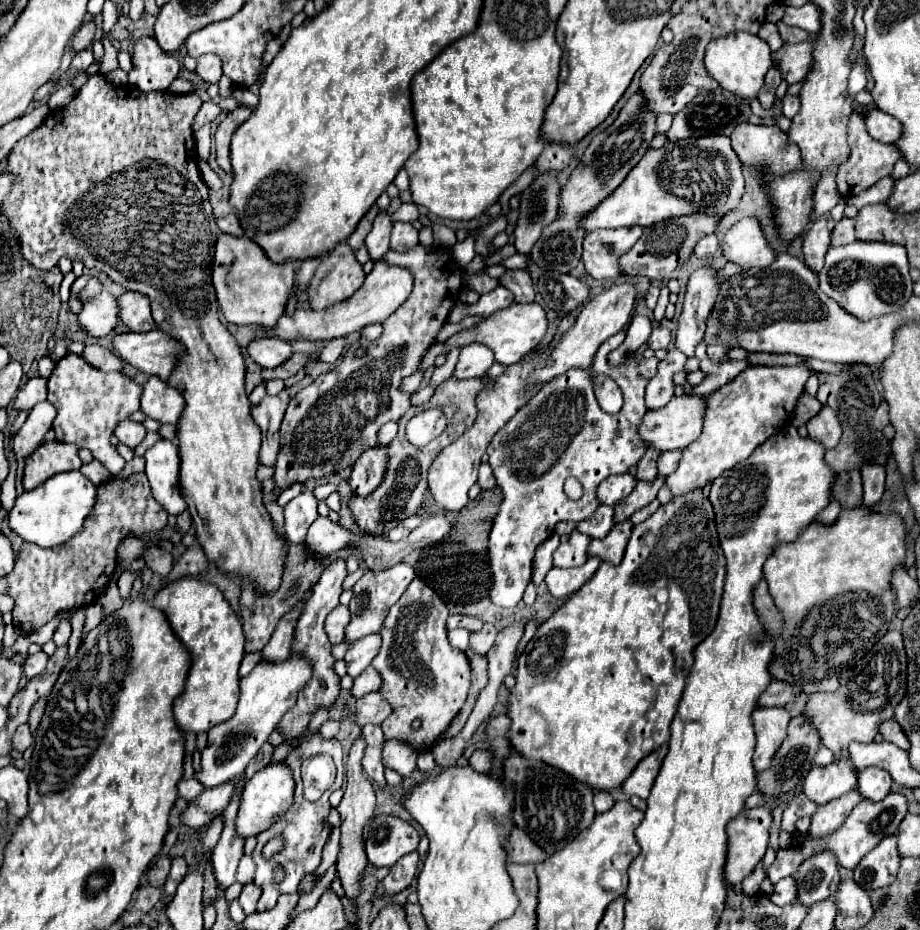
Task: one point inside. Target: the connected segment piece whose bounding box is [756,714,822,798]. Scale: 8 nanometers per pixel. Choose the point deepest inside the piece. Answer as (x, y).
(795, 756)

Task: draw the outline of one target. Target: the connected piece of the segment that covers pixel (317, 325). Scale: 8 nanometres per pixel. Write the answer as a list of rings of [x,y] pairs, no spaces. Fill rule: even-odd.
[[[382,260],[376,262],[374,270],[366,276],[364,284],[340,304],[332,304],[320,312],[312,308],[296,308],[292,314],[284,314],[276,328],[260,328],[258,338],[272,338],[274,334],[282,340],[334,340],[344,334],[358,332],[362,326],[384,322],[412,292],[412,274],[406,268],[386,266]]]

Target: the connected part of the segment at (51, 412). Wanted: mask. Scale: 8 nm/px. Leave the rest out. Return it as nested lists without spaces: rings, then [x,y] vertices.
[[[50,402],[36,404],[24,426],[12,438],[12,452],[16,458],[28,458],[40,444],[44,434],[50,430],[52,420],[56,418],[56,408]]]

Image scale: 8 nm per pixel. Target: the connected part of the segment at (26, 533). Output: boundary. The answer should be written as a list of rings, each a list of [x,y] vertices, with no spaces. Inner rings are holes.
[[[64,472],[46,480],[42,486],[24,492],[16,498],[14,508],[8,512],[10,528],[26,542],[42,548],[52,548],[68,542],[84,528],[84,520],[96,504],[96,486],[80,472]]]

